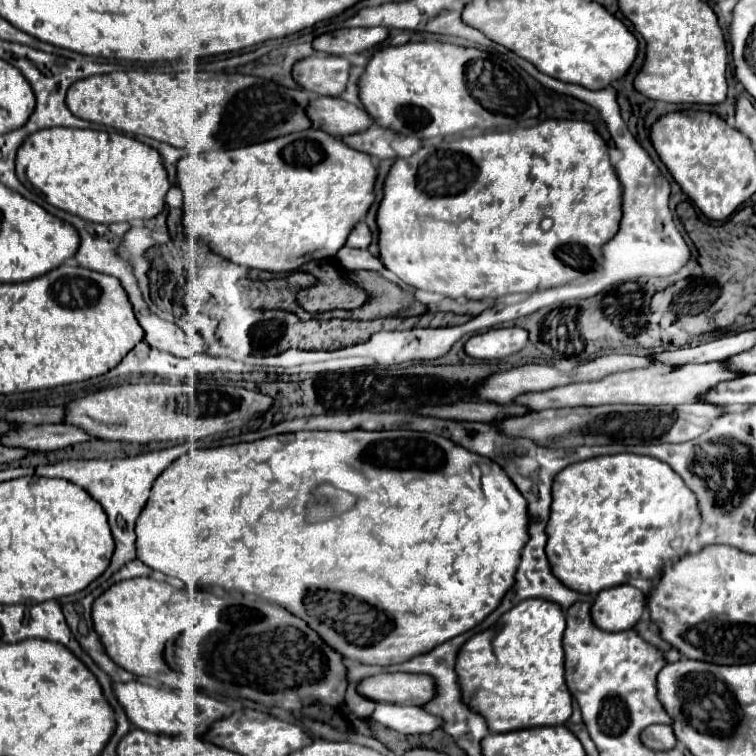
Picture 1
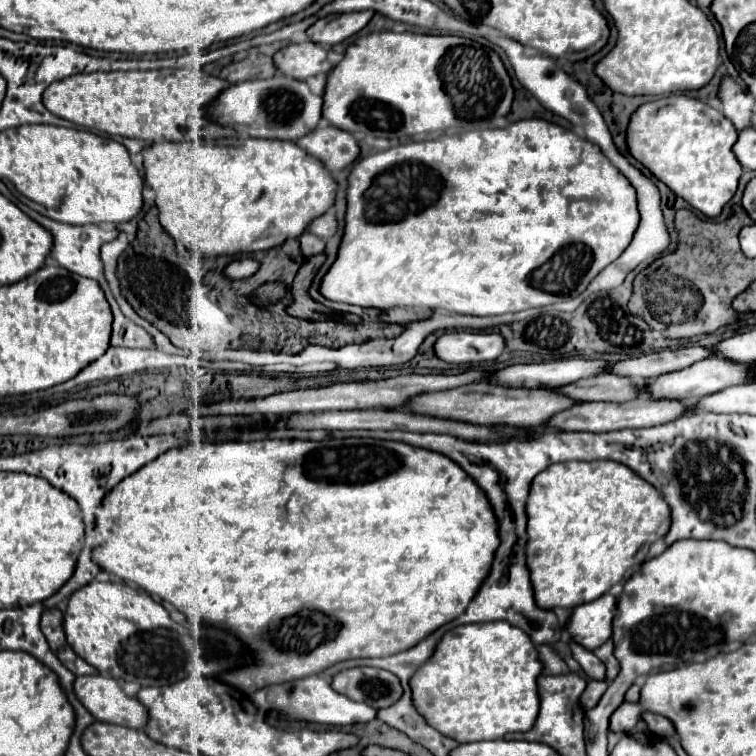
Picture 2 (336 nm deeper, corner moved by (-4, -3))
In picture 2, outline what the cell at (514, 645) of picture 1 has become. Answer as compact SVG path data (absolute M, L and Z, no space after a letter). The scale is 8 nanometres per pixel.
M505 621L489 625L459 625L441 637L433 655L413 673L409 685L417 713L421 713L433 729L457 743L491 741L501 739L505 733L529 731L533 727L539 713L537 677L541 675L541 669L543 665L537 657L537 649L521 629L505 625Z

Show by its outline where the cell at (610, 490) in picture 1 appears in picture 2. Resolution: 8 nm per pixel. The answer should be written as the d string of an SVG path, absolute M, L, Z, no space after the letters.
M569 461L555 463L541 471L533 481L527 497L527 569L531 573L535 603L543 609L573 609L589 603L615 583L619 583L627 569L639 565L649 545L665 537L671 525L669 505L645 479L635 475L627 465L615 461Z

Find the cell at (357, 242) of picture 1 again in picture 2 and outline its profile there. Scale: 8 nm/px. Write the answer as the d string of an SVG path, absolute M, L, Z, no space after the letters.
M329 209L327 213L323 213L321 217L313 219L309 225L307 225L307 231L321 237L321 239L329 239L335 235L337 231L337 219L335 219L335 211Z

